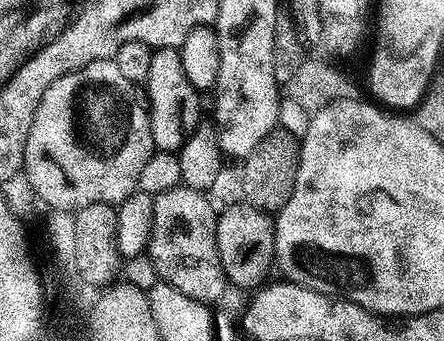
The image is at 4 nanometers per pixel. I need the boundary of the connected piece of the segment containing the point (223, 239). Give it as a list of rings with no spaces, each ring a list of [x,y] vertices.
[[[237,201],[217,214],[216,236],[218,257],[229,284],[233,288],[259,288],[265,282],[263,279],[267,277],[268,270],[273,270],[276,262],[276,224],[273,216],[254,205]]]

